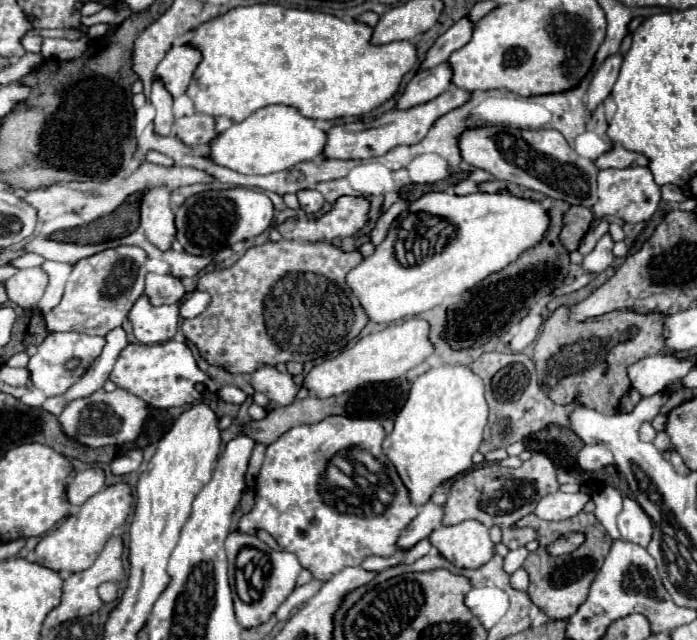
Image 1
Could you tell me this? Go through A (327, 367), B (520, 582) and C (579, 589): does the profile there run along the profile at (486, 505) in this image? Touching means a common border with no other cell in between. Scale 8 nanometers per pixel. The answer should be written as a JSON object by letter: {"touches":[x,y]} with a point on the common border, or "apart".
{"A":"apart","B":"apart","C":{"touches":[533,530]}}

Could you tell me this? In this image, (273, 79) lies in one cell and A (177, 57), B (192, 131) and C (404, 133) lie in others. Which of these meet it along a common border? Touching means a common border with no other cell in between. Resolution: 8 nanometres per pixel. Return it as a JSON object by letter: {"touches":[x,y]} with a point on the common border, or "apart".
{"A":{"touches":[196,64]},"B":{"touches":[205,114]},"C":{"touches":[352,119]}}

